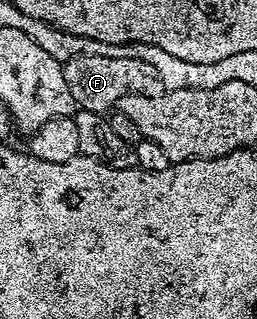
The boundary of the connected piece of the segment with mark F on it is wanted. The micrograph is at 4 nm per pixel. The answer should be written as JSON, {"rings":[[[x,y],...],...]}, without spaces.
{"rings":[[[75,56],[71,61],[63,64],[65,86],[69,86],[72,101],[84,112],[107,114],[118,105],[121,98],[126,96],[144,96],[153,98],[162,96],[164,89],[161,81],[152,78],[151,70],[145,66],[142,58],[134,60],[131,56]]]}

